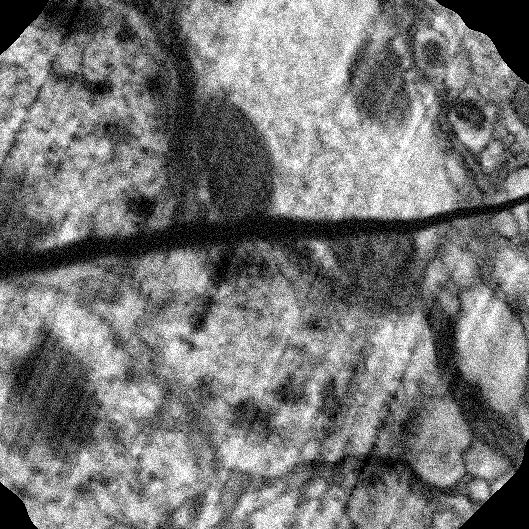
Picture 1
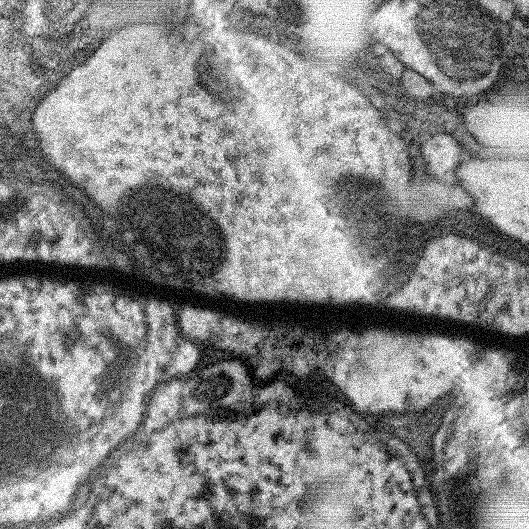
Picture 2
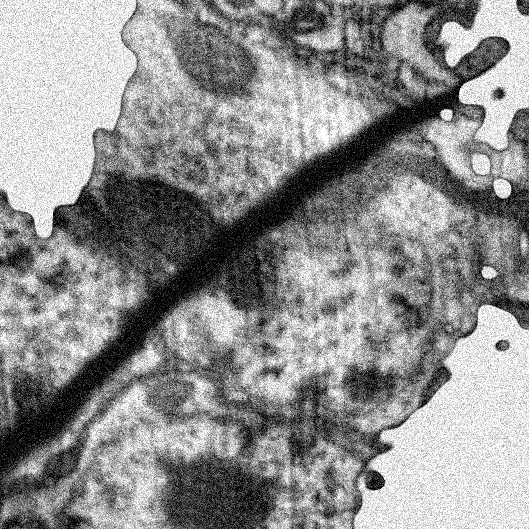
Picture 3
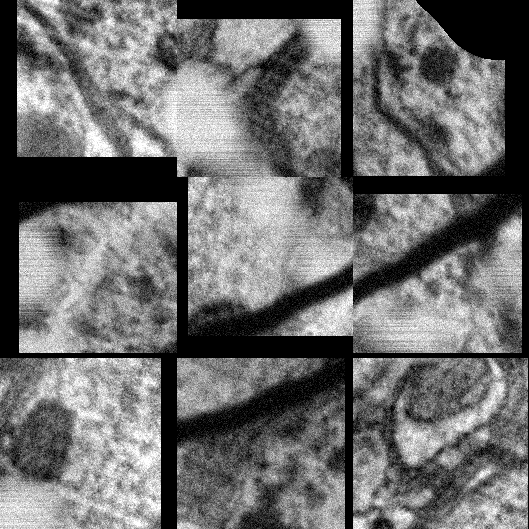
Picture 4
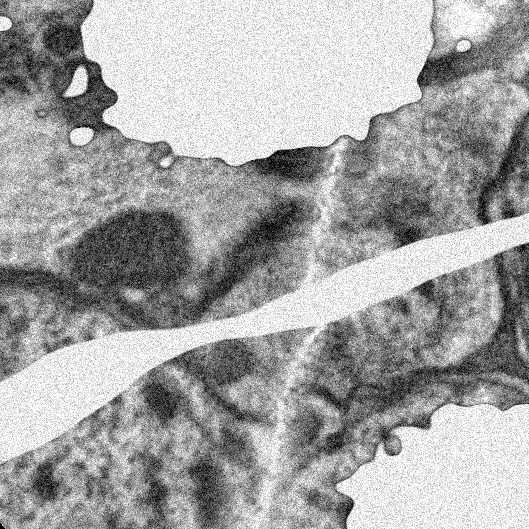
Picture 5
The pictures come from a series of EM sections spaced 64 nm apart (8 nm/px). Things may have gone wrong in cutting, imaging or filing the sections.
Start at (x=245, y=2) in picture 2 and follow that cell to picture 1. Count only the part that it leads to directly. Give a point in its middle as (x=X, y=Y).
(x=458, y=74)

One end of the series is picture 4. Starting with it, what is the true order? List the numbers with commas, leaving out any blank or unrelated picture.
4, 2, 5, 1, 3

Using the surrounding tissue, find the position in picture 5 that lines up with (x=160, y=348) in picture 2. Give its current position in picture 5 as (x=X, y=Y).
(x=233, y=445)

